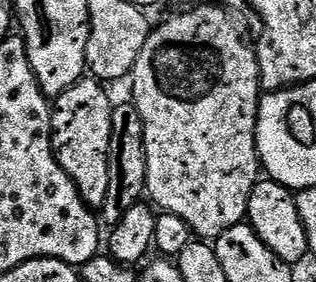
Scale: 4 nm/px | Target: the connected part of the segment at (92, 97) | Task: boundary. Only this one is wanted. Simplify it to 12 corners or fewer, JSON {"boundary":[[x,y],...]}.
{"boundary":[[83,77],[56,96],[50,148],[91,209],[108,197],[114,107]]}

